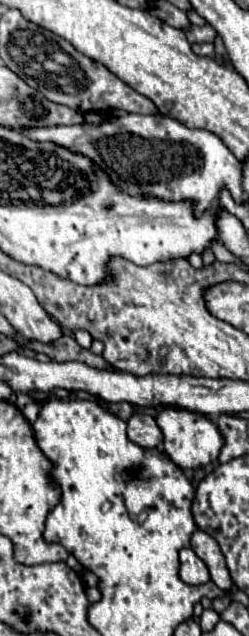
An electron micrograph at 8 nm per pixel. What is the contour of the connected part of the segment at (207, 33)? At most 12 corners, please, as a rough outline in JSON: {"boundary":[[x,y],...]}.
{"boundary":[[190,26],[188,40],[214,42],[216,30],[206,26]]}

